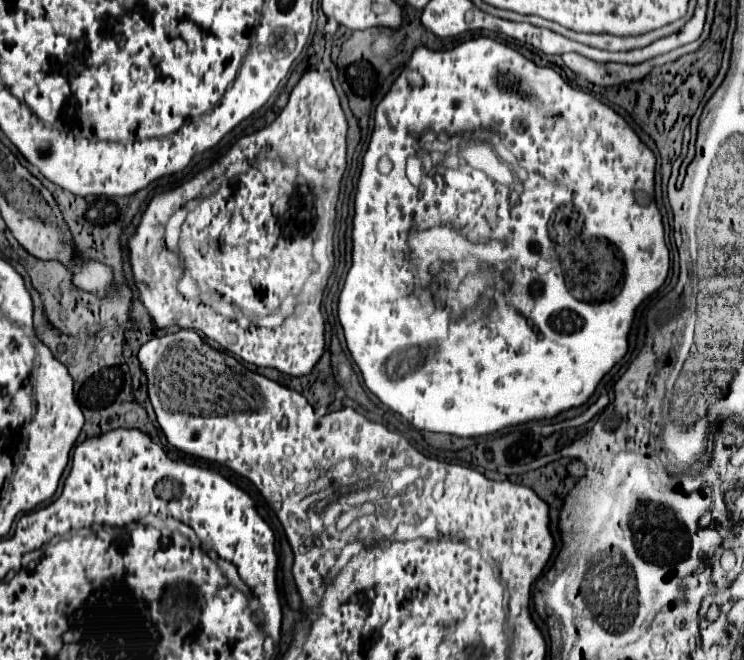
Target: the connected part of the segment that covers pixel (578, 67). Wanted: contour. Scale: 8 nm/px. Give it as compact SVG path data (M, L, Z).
M695 42L695 44L687 44L687 46L681 46L665 56L657 56L653 60L647 60L643 64L637 64L637 66L627 66L627 64L601 64L601 62L595 62L591 58L585 58L581 54L563 54L563 62L577 74L577 76L583 76L587 78L589 82L597 84L597 86L621 86L621 84L631 84L631 82L639 82L643 80L645 76L651 74L653 68L659 68L667 62L675 62L679 60L683 54L691 52L691 50L697 50L701 44Z

